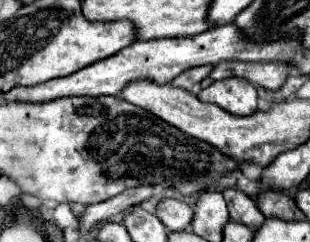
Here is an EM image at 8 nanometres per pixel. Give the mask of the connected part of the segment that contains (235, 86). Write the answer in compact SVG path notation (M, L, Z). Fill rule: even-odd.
M240 77L214 81L198 95L202 101L212 101L232 115L252 115L256 107L256 87Z

